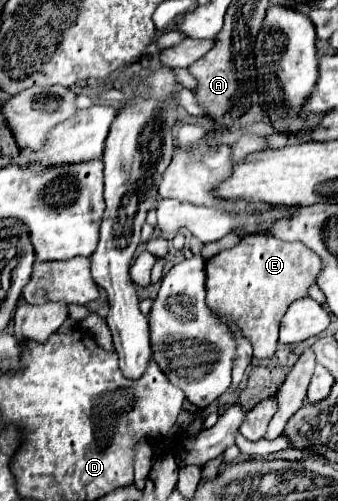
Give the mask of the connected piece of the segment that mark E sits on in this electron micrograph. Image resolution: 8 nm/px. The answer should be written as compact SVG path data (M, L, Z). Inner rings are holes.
M244 235L236 247L220 251L218 255L206 261L206 305L216 311L222 311L224 315L228 315L232 321L240 325L244 337L254 347L256 359L270 359L276 351L278 327L284 313L296 299L308 295L308 289L310 285L316 283L320 271L322 271L322 259L300 241L288 243L266 235Z

